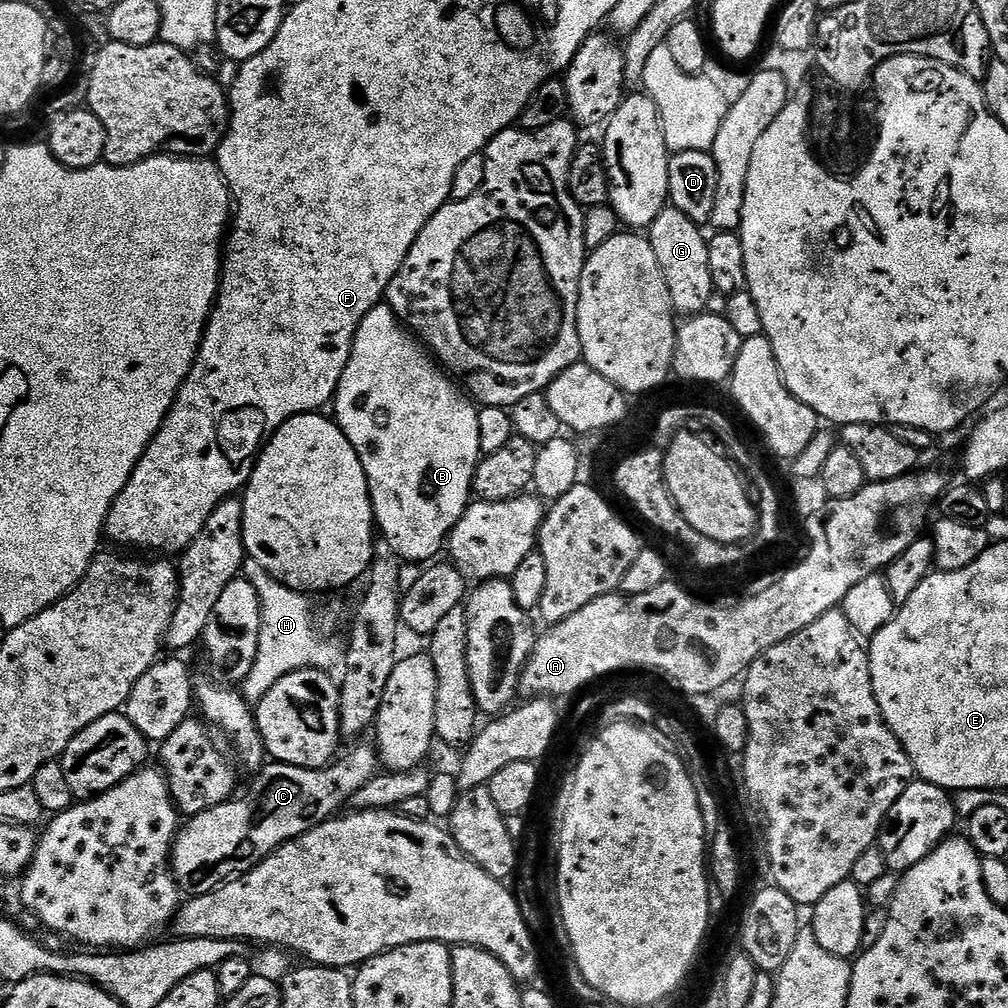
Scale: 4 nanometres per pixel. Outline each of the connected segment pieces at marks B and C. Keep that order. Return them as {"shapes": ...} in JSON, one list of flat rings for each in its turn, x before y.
{"shapes":[[[381,302,372,307,370,314,366,314,366,318,362,318,362,322,358,326,356,337,354,338,354,346,350,350,350,362,346,362,346,370,342,374,340,385,336,388,336,395,334,397,335,408,334,419,340,425,340,429,346,434,350,446,354,446,354,450,364,467,364,473,368,479,370,498,372,499,374,524,378,529,379,535,380,532,384,535,381,536,383,543,389,544,401,561,404,562,431,561,433,558,436,558,434,556,442,552,448,537,452,535,454,526,462,518,462,514,468,509,468,505,474,496,472,479,476,476,476,465,482,459,480,435,478,434,478,418,480,413,477,405,441,371,437,361,422,347,421,341,405,325,400,323,395,310,388,303]],[[371,743,360,744,357,748,352,748,344,757,341,755,339,759,328,765,327,768,299,768,298,766,290,766,289,764,278,764,275,762,268,762,263,765,255,773,256,781,252,784,252,789,249,790,248,796,244,796,239,800,239,798,233,798,228,800,222,806,214,806,210,810,206,810,202,814,191,817,187,821,188,825,181,827,176,834,176,840,172,844,172,877,176,880,176,887,180,889,181,893,185,897,191,898,194,896,201,896,206,894,210,890,220,887,220,885,225,884,227,880,235,880,238,876,245,876,249,870,254,866,258,866,261,862,268,857,275,848,280,848,286,842,290,842,294,838,298,838,302,834,306,834,312,828,318,827,323,824,326,820,331,820,341,811,340,808,343,804,347,805,351,801,352,795,358,790,362,790,362,786,366,786,366,782,370,782,372,777,377,775,378,772,378,757,376,755,376,749]]]}

